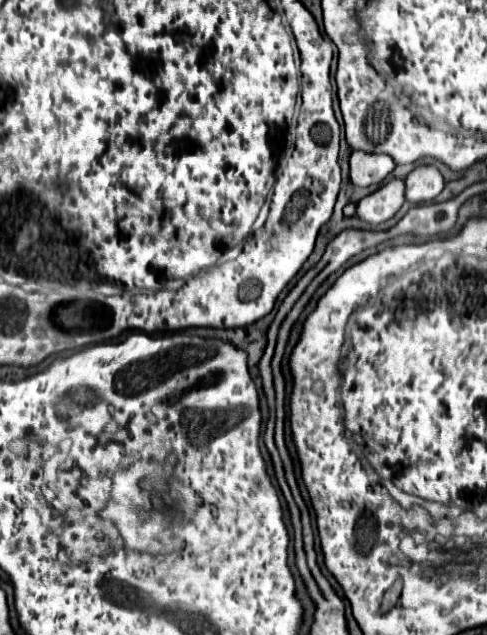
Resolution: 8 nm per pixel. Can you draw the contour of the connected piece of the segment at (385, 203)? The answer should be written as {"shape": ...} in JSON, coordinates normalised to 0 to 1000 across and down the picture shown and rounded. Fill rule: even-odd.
{"shape":[[[803,283],[733,321],[733,340],[754,353],[782,353],[807,343],[832,318],[828,283]]]}

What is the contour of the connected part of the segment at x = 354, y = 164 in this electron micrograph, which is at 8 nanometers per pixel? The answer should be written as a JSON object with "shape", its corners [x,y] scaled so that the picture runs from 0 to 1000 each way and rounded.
{"shape":[[[754,239],[721,243],[721,287],[737,296],[778,293],[807,268],[811,255],[795,243],[754,243]]]}

